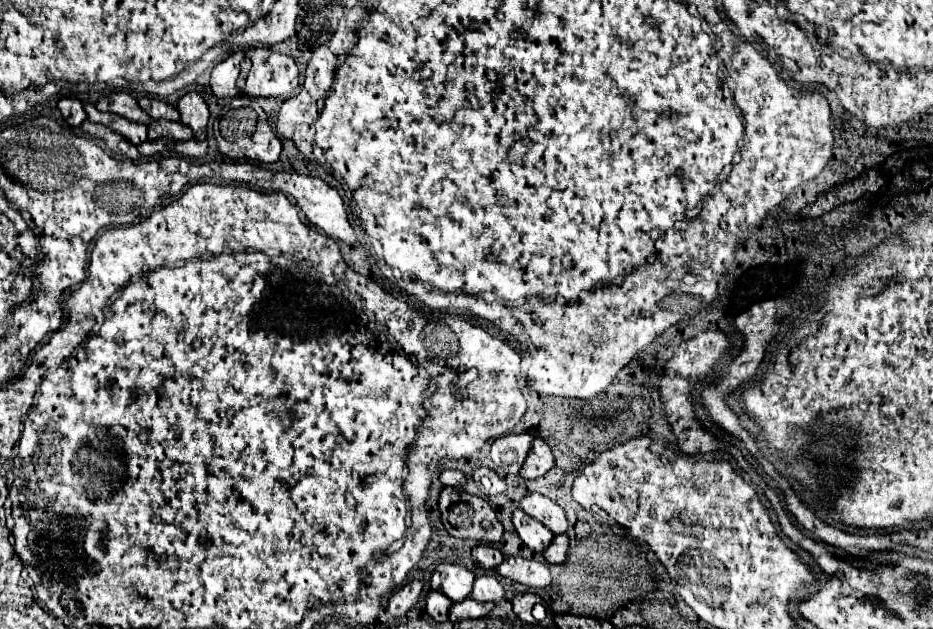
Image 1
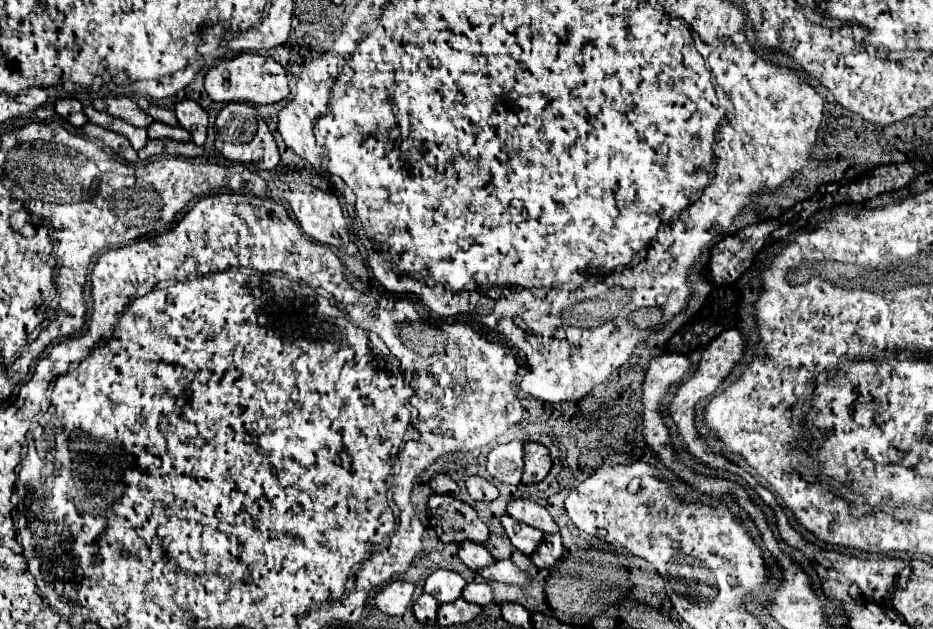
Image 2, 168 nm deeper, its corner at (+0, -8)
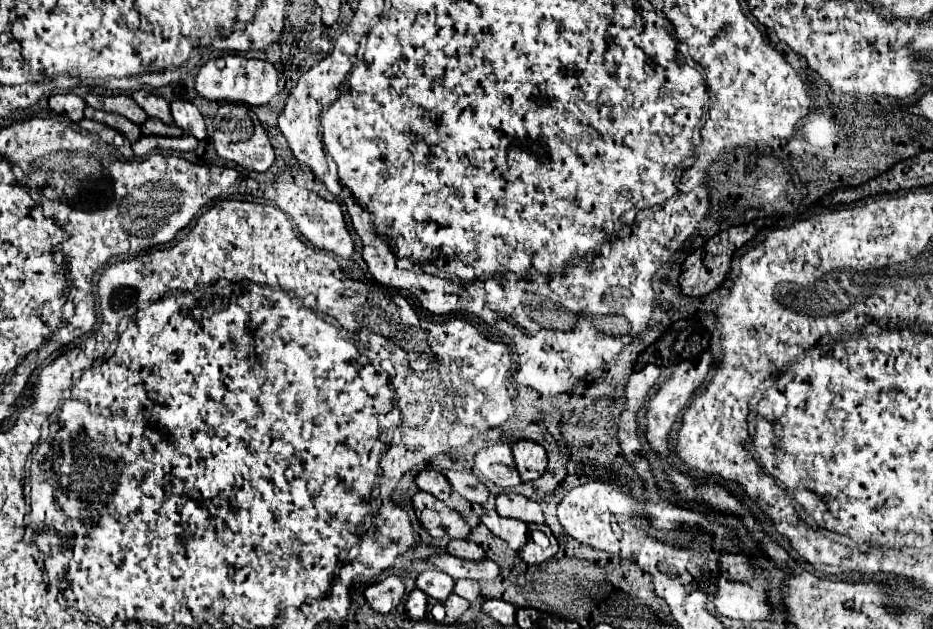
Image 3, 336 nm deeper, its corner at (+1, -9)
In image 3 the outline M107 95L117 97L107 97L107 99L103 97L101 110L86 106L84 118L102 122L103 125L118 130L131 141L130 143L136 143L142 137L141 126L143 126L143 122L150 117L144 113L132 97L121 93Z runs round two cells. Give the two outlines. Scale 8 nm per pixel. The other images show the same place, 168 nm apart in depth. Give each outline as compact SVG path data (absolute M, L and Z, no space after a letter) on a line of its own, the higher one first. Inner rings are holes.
M121 93L107 95L117 97L107 97L107 99L103 97L103 99L101 99L101 110L109 113L117 113L118 115L127 118L128 121L133 121L136 125L140 126L143 126L144 121L150 119L147 113L144 113L143 109L136 104L132 97Z
M85 107L84 118L92 119L92 121L102 122L103 125L112 127L123 134L130 143L136 143L142 137L141 126L136 125L133 121L128 121L127 118L118 115L117 113L109 113L103 110Z

